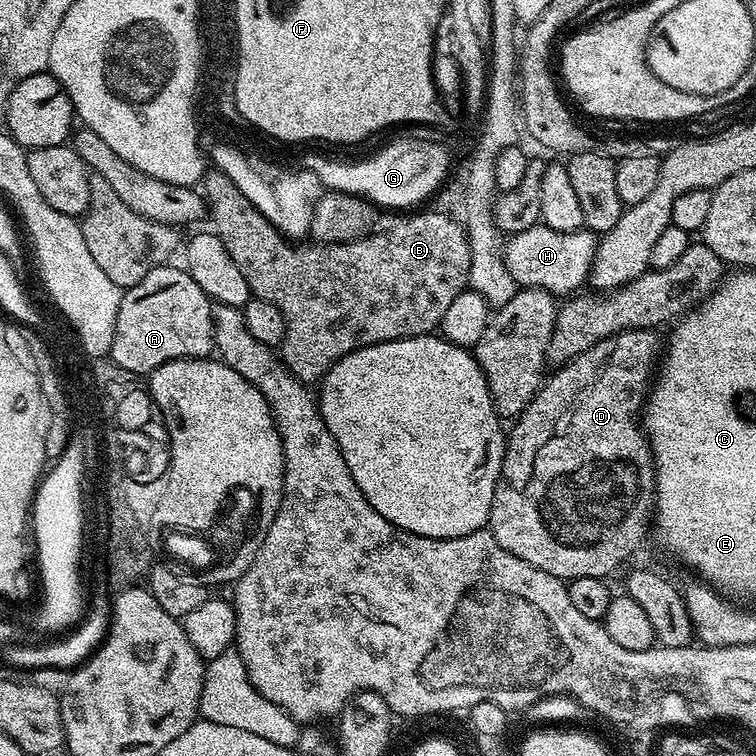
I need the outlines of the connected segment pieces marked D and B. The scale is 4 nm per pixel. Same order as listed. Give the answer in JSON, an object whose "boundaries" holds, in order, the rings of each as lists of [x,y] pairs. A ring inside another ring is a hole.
{"boundaries":[[[[626,328],[614,336],[607,336],[594,346],[590,346],[582,354],[578,354],[567,364],[559,365],[556,373],[549,375],[540,385],[536,397],[526,406],[521,416],[515,417],[516,424],[506,436],[504,446],[504,461],[500,467],[500,481],[496,483],[492,509],[488,515],[488,524],[492,537],[510,554],[522,558],[522,562],[530,562],[530,566],[543,568],[546,574],[554,574],[559,580],[569,581],[574,578],[608,578],[615,568],[620,568],[636,552],[636,547],[644,540],[644,534],[649,533],[650,517],[654,512],[654,493],[656,490],[656,470],[654,467],[654,452],[648,449],[644,441],[644,432],[636,425],[636,415],[644,404],[644,391],[649,391],[650,381],[654,376],[654,361],[662,348],[662,340],[655,336],[653,329]]],[[[246,210],[243,216],[244,221],[241,225],[230,223],[223,226],[223,231],[218,235],[222,246],[226,246],[226,254],[230,254],[230,258],[234,258],[234,266],[238,266],[242,278],[246,278],[246,286],[250,286],[252,296],[258,300],[265,300],[274,306],[278,306],[278,310],[282,310],[282,314],[286,318],[286,338],[282,338],[278,355],[283,360],[284,365],[297,376],[303,384],[312,386],[317,382],[323,381],[324,375],[329,369],[346,354],[350,354],[359,348],[365,348],[371,344],[381,344],[382,342],[390,342],[391,340],[401,340],[402,338],[410,338],[411,336],[423,336],[432,334],[439,329],[440,323],[444,321],[446,310],[450,310],[450,302],[454,302],[454,298],[458,298],[460,292],[468,288],[468,275],[470,274],[470,246],[468,245],[467,231],[459,219],[456,220],[452,216],[447,216],[444,212],[420,212],[424,210],[416,210],[411,214],[384,214],[379,217],[379,230],[373,231],[371,234],[361,237],[358,240],[352,240],[345,244],[324,244],[307,242],[293,242],[285,237],[274,225],[271,224],[257,210]]]]}

